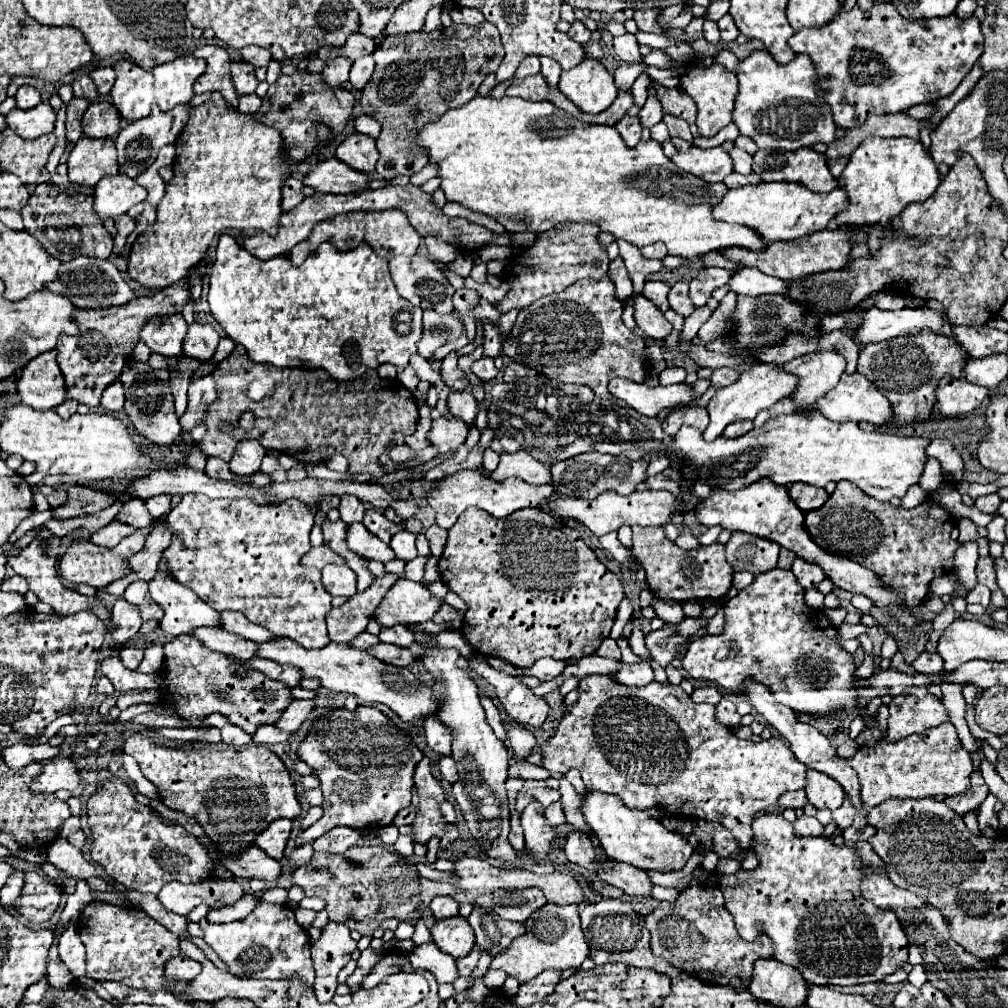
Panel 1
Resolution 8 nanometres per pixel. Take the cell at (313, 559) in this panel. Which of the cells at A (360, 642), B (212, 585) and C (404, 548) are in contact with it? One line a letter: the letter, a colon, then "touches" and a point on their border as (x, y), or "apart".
A: apart
B: touches (307, 566)
C: apart

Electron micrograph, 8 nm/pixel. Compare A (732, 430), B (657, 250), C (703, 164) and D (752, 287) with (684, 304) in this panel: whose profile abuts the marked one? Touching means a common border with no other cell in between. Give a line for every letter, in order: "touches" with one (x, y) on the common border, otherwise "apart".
A: apart
B: apart
C: apart
D: apart

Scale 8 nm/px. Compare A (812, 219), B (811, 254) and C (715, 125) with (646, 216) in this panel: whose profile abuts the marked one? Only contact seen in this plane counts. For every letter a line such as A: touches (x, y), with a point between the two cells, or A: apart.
A: touches (734, 223)
B: touches (746, 247)
C: apart

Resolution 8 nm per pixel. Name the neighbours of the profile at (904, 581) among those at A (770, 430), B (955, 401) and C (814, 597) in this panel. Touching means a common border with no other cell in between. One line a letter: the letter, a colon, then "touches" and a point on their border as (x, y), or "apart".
A: touches (862, 491)
B: apart
C: apart

